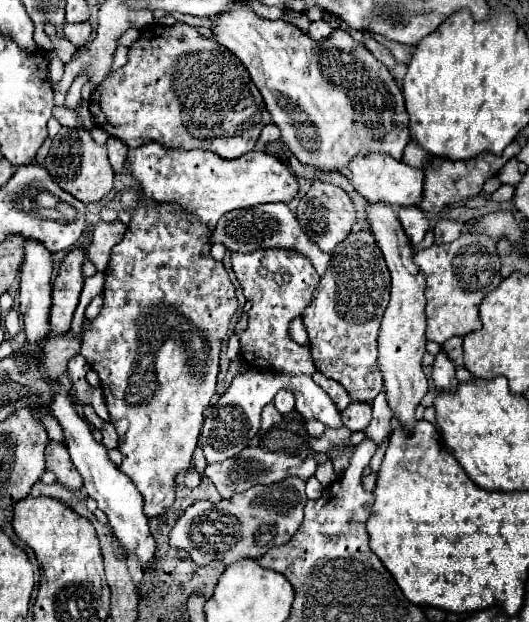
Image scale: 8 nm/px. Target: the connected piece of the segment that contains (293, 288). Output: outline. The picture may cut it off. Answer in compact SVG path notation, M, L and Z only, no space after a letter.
M260 249L252 253L232 253L232 269L236 273L236 279L244 291L244 297L252 303L252 309L248 311L248 329L240 333L240 353L242 359L252 367L252 369L274 369L274 373L306 373L312 375L316 371L310 349L294 343L288 335L288 325L292 319L300 317L302 311L310 305L312 301L312 291L316 289L320 277L316 269L312 267L310 259L304 257L298 251L290 249Z

